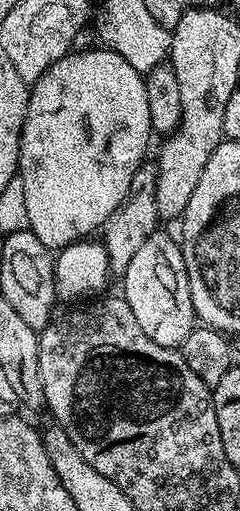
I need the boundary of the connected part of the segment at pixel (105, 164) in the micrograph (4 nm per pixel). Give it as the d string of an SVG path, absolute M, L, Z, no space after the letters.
M111 49L66 53L38 82L32 83L17 164L27 195L27 220L33 235L53 252L96 235L93 233L104 227L111 212L123 204L135 172L146 161L145 149L152 128L143 74Z

